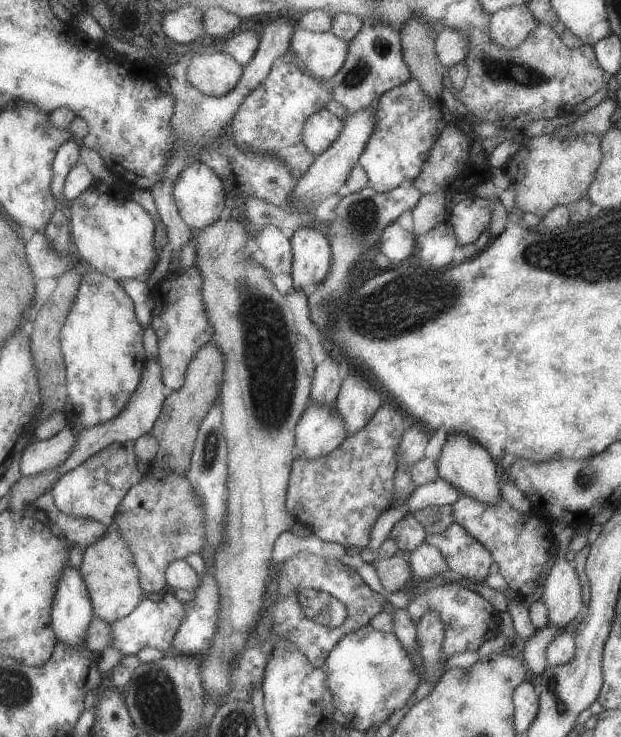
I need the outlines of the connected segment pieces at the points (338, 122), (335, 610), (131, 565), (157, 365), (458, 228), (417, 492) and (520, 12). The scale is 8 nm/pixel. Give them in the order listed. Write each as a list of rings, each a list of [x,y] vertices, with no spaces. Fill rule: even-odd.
[[[324,109],[307,120],[303,140],[307,149],[318,157],[331,149],[335,140],[343,133],[343,128],[345,128],[344,119]]]
[[[309,588],[299,594],[299,601],[306,615],[318,625],[339,627],[347,621],[345,602],[331,592]]]
[[[117,527],[85,549],[80,570],[90,591],[95,615],[106,622],[118,622],[126,618],[147,596],[140,582],[140,572],[133,552]]]
[[[149,358],[149,360],[147,360],[147,365],[145,366],[145,370],[143,370],[141,385],[135,394],[131,396],[129,406],[125,406],[125,410],[123,410],[122,414],[115,418],[115,420],[105,422],[103,425],[85,428],[79,432],[79,438],[77,438],[77,444],[75,444],[75,452],[63,462],[62,466],[59,466],[61,476],[78,468],[91,458],[91,456],[103,450],[105,446],[111,446],[111,444],[115,442],[125,443],[129,440],[137,441],[141,436],[152,431],[157,420],[161,417],[161,412],[163,408],[166,407],[166,401],[170,395],[164,384],[162,370],[160,358],[157,358],[157,360]]]
[[[471,197],[459,201],[447,211],[457,246],[474,243],[488,228],[491,218],[491,202],[485,198]]]
[[[438,477],[433,482],[415,486],[405,502],[405,506],[409,510],[407,515],[413,516],[416,511],[428,506],[451,505],[461,496],[462,494],[459,494],[459,490],[455,490],[449,482],[445,482]]]
[[[513,4],[490,15],[489,38],[501,48],[515,48],[537,24],[526,4]]]

